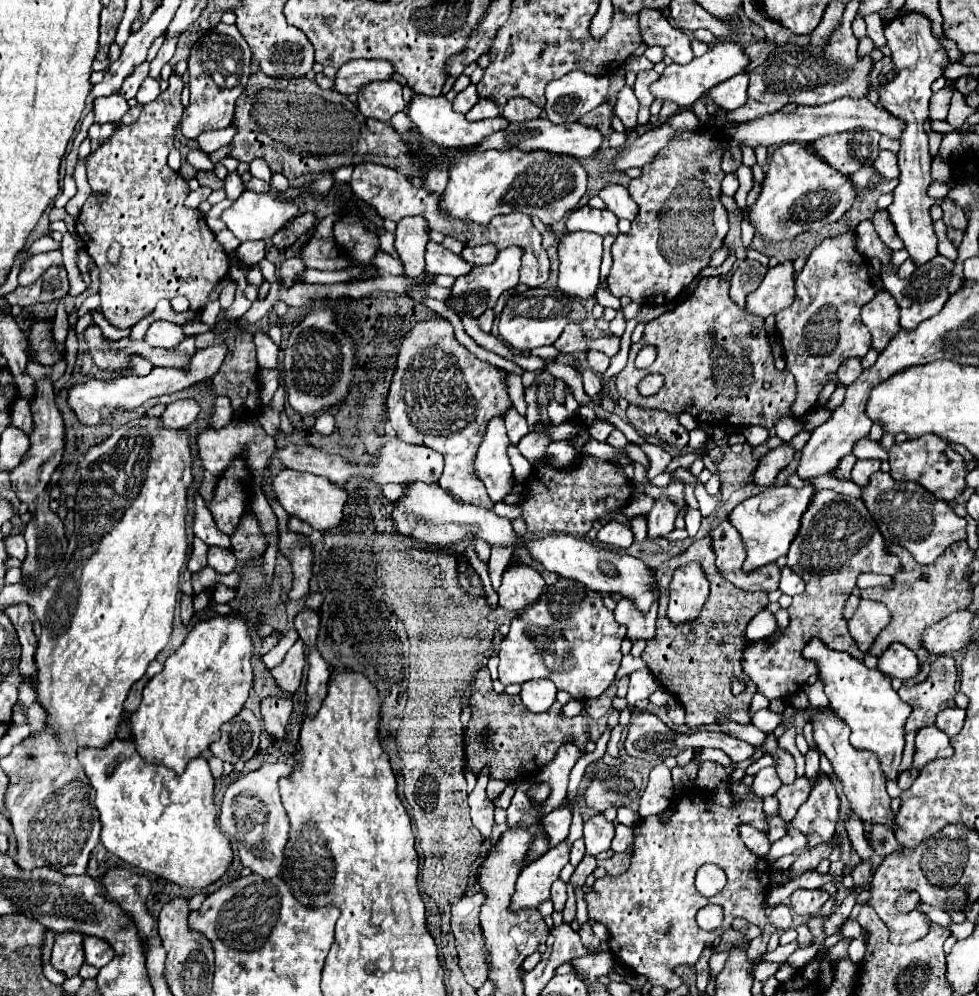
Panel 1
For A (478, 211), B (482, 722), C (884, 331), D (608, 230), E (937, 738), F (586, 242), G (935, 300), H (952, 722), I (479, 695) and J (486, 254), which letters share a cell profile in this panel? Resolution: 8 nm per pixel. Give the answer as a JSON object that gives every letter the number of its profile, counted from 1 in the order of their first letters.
{"A":1,"B":2,"C":3,"D":4,"E":5,"F":6,"G":7,"H":8,"I":2,"J":9}

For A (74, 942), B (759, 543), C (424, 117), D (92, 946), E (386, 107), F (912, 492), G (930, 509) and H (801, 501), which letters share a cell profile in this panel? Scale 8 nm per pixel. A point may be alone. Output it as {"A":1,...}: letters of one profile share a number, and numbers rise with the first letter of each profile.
{"A":1,"B":2,"C":3,"D":4,"E":5,"F":6,"G":6,"H":2}

